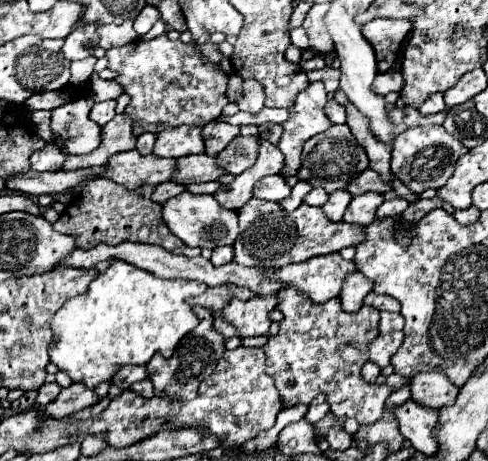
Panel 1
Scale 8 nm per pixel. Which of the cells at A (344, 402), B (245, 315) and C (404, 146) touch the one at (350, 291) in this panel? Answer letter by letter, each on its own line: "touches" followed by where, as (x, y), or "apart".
A: touches (344, 310)
B: apart
C: apart

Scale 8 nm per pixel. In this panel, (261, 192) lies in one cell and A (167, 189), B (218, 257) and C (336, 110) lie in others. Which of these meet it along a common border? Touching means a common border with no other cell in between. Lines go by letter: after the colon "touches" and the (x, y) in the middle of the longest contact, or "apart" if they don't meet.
A: apart
B: apart
C: apart

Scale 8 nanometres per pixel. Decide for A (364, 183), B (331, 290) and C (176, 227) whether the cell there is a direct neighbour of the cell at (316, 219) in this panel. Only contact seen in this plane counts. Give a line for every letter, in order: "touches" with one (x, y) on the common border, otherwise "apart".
A: apart
B: touches (302, 260)
C: touches (238, 227)

